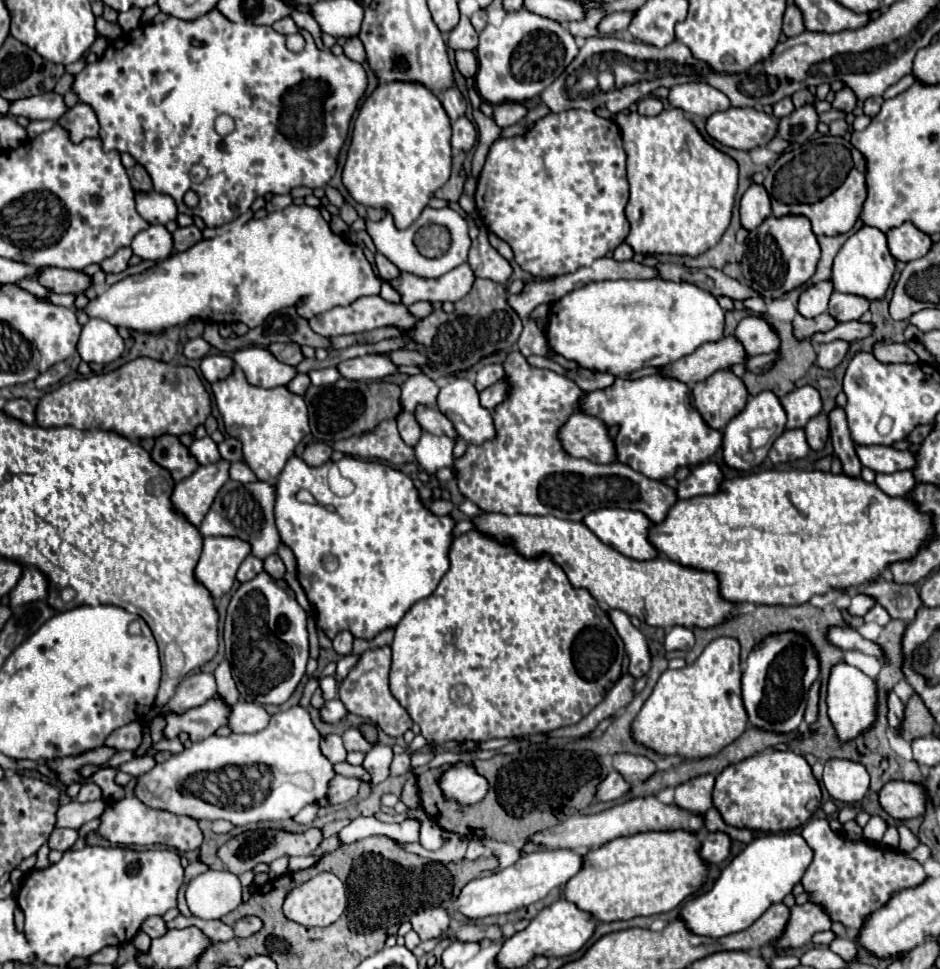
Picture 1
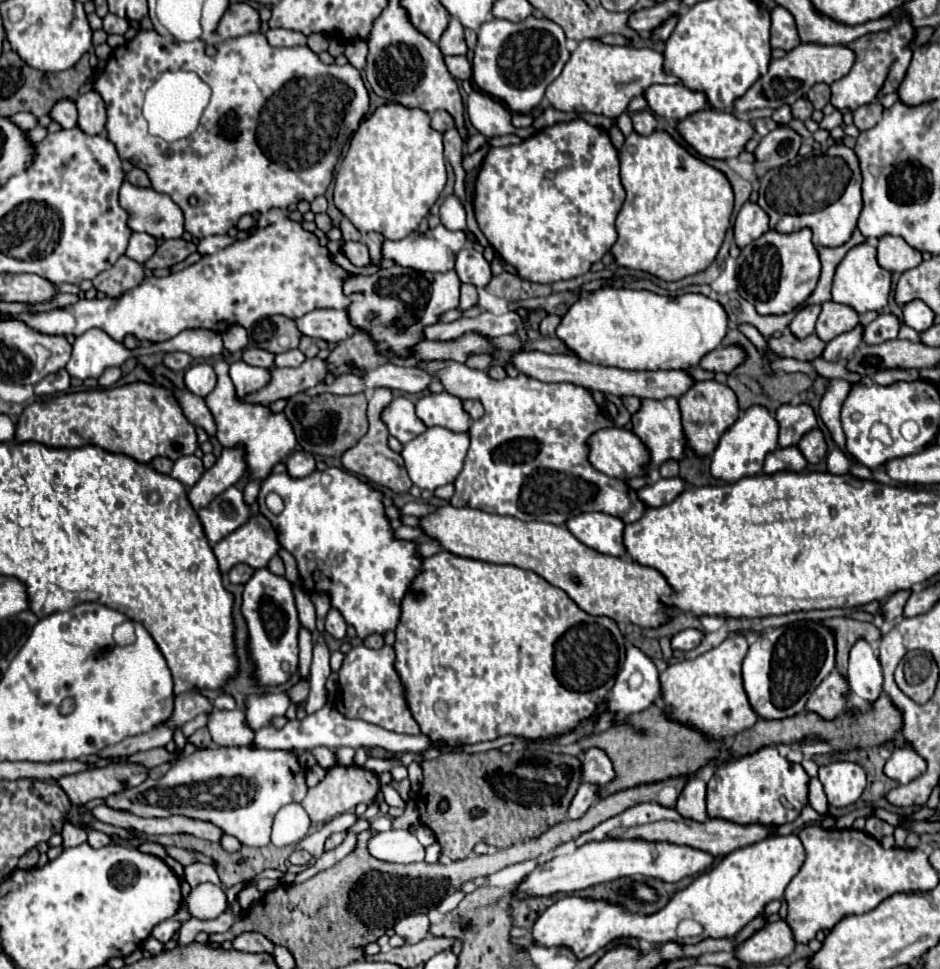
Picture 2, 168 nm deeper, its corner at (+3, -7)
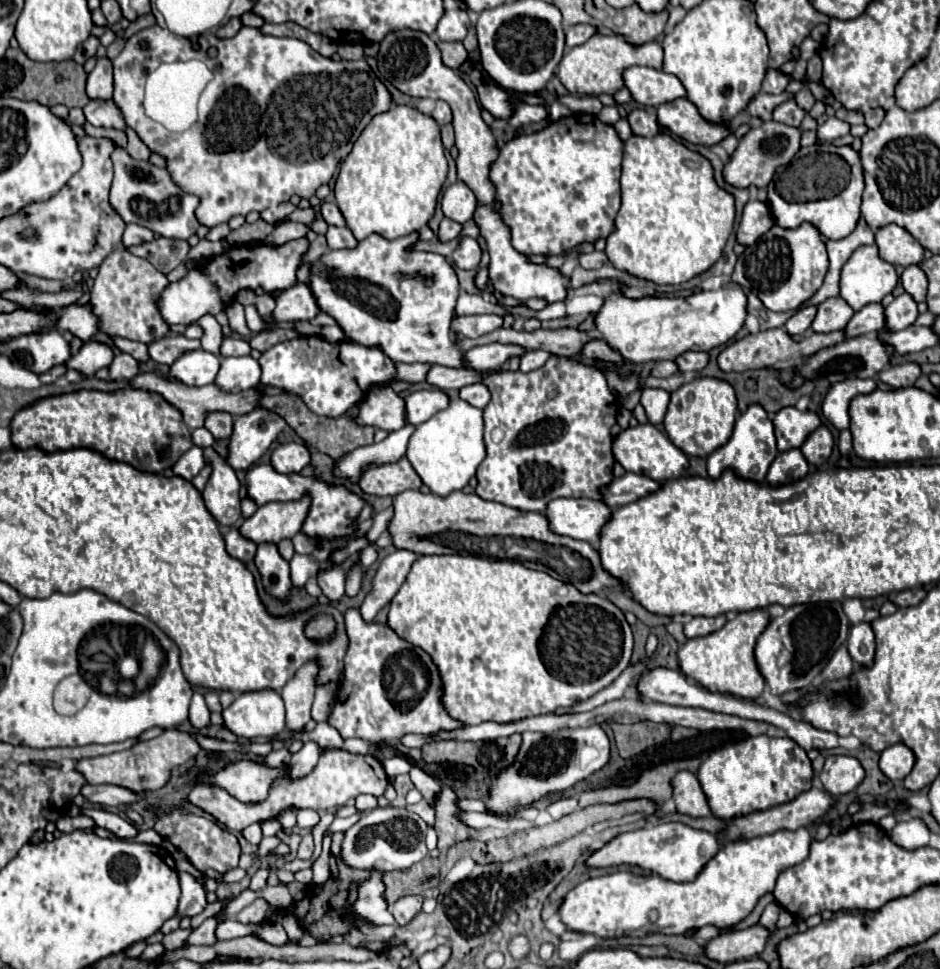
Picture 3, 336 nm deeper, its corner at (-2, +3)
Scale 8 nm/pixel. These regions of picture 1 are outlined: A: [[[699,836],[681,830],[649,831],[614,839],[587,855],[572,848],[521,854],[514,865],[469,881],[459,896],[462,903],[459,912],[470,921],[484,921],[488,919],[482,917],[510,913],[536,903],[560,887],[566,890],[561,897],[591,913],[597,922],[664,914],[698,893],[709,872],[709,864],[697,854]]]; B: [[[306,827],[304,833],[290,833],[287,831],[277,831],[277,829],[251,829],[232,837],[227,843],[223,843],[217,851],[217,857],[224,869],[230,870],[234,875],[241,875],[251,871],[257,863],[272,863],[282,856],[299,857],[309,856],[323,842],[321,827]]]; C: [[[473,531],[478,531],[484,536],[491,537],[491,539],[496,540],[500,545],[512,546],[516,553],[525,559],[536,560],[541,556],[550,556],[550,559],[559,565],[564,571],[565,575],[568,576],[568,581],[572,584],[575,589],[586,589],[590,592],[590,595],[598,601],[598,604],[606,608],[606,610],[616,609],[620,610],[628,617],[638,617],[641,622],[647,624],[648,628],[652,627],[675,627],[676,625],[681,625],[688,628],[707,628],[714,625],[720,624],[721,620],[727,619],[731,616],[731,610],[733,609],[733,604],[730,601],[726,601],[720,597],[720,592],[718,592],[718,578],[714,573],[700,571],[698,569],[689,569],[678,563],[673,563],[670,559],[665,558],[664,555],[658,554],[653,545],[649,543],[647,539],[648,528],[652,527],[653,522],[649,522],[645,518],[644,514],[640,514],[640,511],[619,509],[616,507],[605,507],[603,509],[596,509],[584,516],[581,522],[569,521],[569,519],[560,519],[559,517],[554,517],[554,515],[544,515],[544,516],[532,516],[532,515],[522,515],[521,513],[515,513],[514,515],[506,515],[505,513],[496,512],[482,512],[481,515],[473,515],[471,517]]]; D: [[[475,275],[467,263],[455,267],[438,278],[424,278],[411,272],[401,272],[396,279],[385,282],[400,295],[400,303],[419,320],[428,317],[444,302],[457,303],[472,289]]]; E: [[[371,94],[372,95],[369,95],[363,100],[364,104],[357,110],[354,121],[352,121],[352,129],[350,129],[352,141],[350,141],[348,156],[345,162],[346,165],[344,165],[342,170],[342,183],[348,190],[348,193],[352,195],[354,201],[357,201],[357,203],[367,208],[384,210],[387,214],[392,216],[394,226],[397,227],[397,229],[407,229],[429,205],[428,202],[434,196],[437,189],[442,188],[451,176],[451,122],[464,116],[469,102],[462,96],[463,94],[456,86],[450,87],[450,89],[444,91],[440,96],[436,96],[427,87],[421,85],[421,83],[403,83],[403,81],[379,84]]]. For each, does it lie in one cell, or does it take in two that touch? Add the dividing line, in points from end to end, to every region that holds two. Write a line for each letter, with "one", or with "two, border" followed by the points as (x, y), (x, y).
A: two, border (586, 855), (582, 868), (563, 888)
B: one
C: two, border (580, 522), (587, 526), (603, 542), (626, 556), (645, 560), (659, 554)
D: two, border (436, 305), (429, 301), (420, 300), (414, 302), (409, 308)
E: two, border (440, 96), (440, 105), (451, 121)

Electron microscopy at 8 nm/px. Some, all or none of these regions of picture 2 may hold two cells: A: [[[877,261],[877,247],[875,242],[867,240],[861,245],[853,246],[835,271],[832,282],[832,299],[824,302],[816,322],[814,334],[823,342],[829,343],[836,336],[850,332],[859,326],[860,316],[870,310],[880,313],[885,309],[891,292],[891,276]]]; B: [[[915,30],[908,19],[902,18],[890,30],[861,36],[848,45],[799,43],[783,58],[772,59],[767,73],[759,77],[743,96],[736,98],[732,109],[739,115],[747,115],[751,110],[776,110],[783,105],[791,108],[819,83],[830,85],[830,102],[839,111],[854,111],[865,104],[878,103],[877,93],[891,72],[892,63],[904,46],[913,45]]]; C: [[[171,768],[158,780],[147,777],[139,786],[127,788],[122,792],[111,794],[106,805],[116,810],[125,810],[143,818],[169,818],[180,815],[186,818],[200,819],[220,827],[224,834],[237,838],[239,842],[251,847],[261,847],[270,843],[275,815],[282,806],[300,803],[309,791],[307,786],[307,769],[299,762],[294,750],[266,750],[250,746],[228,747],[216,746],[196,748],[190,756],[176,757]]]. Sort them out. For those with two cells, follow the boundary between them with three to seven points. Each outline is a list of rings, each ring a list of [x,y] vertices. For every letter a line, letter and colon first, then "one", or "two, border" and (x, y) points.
A: two, border (831, 299), (850, 305), (860, 315)
B: two, border (848, 44), (856, 55), (856, 59), (843, 77), (829, 84)
C: one

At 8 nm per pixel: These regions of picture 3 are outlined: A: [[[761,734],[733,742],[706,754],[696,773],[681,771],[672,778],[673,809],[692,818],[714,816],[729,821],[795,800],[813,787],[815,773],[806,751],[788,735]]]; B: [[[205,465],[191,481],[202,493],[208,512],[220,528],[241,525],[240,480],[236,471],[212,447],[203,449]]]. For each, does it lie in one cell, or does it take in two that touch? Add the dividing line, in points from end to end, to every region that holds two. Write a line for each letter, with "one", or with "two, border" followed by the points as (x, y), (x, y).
A: two, border (695, 773), (694, 775), (699, 782), (699, 786), (713, 815)
B: two, border (205, 463), (210, 466), (211, 470), (207, 482), (202, 488), (202, 492)

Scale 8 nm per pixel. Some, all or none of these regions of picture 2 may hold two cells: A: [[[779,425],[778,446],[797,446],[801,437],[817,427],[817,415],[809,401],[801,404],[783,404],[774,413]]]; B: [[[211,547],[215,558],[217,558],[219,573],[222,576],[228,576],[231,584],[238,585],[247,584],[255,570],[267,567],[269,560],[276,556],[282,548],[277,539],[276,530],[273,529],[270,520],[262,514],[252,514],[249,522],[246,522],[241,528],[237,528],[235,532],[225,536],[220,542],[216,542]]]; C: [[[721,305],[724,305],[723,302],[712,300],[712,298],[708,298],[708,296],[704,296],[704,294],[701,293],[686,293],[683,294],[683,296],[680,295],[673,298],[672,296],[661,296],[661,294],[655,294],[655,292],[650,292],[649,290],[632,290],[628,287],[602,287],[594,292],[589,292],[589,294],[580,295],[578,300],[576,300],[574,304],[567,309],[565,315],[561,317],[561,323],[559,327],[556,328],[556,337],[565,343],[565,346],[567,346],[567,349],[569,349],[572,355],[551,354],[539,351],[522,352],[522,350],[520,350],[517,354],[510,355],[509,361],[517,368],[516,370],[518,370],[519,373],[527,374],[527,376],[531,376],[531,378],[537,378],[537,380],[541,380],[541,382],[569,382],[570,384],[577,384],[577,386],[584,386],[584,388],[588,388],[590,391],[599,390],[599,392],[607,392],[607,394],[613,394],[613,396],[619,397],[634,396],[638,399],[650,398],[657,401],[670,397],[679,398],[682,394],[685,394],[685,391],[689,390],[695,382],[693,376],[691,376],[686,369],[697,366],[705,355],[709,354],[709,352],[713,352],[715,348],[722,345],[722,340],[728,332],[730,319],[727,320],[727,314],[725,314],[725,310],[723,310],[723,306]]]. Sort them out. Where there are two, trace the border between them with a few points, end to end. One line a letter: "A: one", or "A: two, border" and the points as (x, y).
A: one
B: two, border (254, 570), (247, 563), (237, 563), (225, 574)
C: two, border (572, 355), (590, 363), (621, 369), (685, 370)

